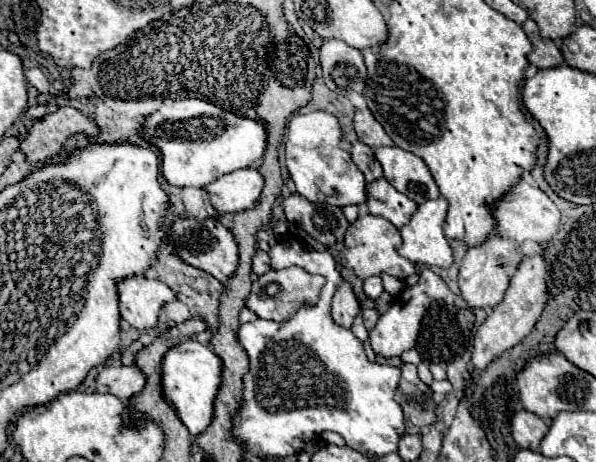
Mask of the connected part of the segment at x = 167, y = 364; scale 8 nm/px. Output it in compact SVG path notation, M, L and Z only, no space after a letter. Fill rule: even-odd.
M188 339L172 347L162 361L162 389L166 399L176 407L182 423L192 437L198 437L214 417L214 399L222 383L222 359L196 339Z

